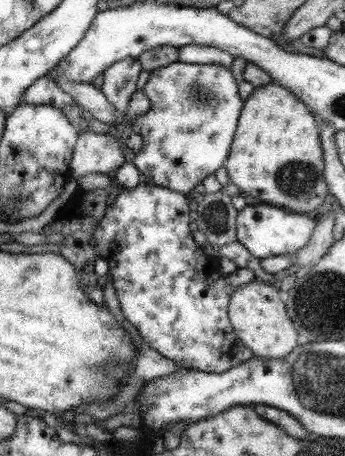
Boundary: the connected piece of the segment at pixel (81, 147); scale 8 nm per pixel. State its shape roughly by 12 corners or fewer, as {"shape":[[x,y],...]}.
{"shape":[[86,130],[74,146],[72,178],[112,178],[125,162],[119,140]]}

